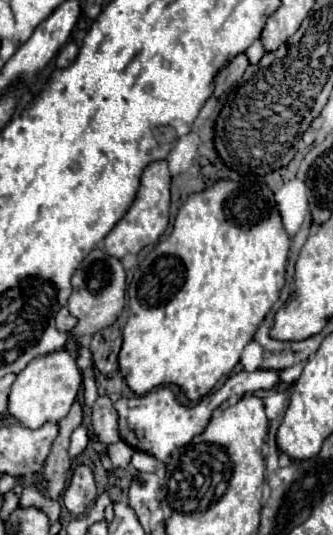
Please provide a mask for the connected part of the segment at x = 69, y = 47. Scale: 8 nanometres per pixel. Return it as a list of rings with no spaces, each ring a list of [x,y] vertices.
[[[68,42],[66,46],[60,48],[60,52],[56,56],[56,66],[58,68],[68,68],[70,64],[74,64],[76,56],[78,56],[78,46],[74,42]]]

